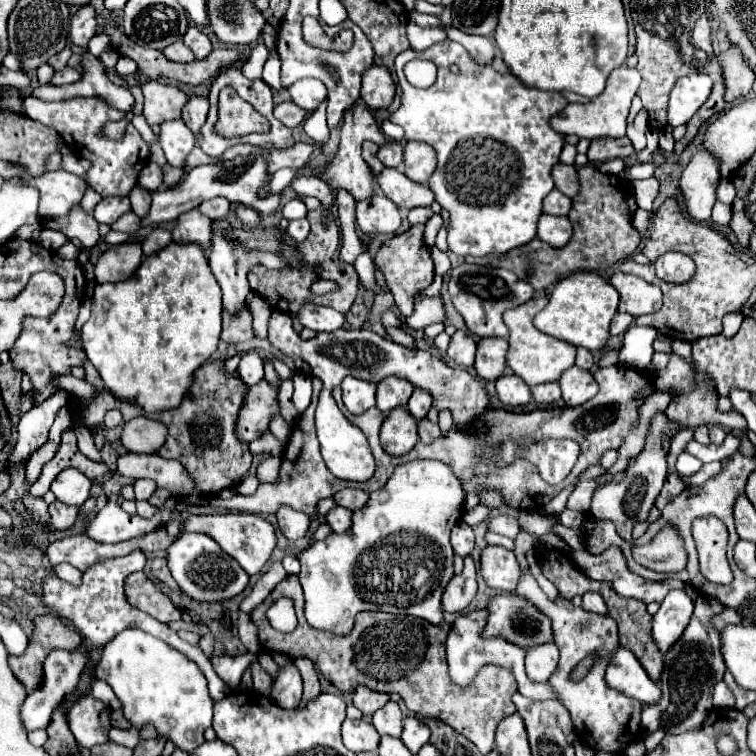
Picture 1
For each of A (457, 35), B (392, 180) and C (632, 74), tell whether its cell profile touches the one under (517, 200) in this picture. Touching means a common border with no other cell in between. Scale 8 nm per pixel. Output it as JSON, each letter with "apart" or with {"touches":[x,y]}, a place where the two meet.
{"A":{"touches":[467,52]},"B":{"touches":[431,191]},"C":{"touches":[553,126]}}

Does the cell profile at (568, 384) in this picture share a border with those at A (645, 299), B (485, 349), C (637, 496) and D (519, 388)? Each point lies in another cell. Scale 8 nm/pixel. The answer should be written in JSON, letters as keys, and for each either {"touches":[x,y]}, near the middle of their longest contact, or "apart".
{"A":"apart","B":"apart","C":"apart","D":"apart"}

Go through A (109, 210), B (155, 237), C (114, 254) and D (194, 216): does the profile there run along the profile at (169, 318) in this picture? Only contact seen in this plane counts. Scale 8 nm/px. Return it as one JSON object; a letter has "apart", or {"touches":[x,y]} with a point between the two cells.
{"A":"apart","B":{"touches":[159,250]},"C":{"touches":[126,279]},"D":{"touches":[190,243]}}

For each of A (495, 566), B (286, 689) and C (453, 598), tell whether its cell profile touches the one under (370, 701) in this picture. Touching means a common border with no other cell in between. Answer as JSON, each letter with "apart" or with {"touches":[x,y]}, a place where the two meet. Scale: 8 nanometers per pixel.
{"A":"apart","B":"apart","C":"apart"}

